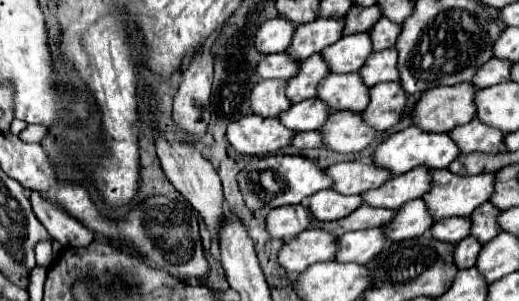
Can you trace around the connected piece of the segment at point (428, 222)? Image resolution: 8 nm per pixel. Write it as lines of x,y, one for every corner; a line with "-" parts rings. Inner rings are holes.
414,199
410,203
404,203
398,209
394,223
388,223
384,227
388,231
386,235
390,241
402,241
426,233
432,225
434,225
434,217
430,215
424,199

